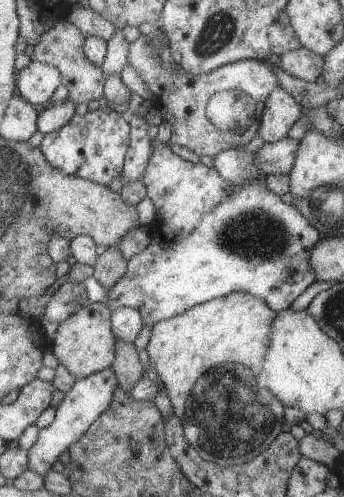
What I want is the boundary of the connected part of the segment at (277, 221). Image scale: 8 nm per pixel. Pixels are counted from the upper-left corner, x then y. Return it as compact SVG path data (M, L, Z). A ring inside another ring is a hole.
M156 137L151 139L152 153L146 164L146 169L141 181L145 187L145 195L152 201L155 211L154 221L148 226L150 233L150 243L140 253L127 259L127 268L124 275L118 279L112 287L105 291L106 307L110 311L118 308L132 308L138 310L144 325L154 325L157 321L167 320L175 315L184 313L193 305L204 303L205 301L228 295L234 292L246 292L251 296L259 297L264 303L275 312L288 310L290 303L300 295L312 282L316 281L315 273L312 271L309 257L311 247L314 247L320 239L319 233L306 221L305 217L292 205L286 204L280 200L280 196L274 195L265 184L264 176L258 176L258 180L250 180L245 184L230 185L227 179L220 176L212 167L207 167L200 162L192 163L182 160L176 156L169 148L169 144L160 143Z

